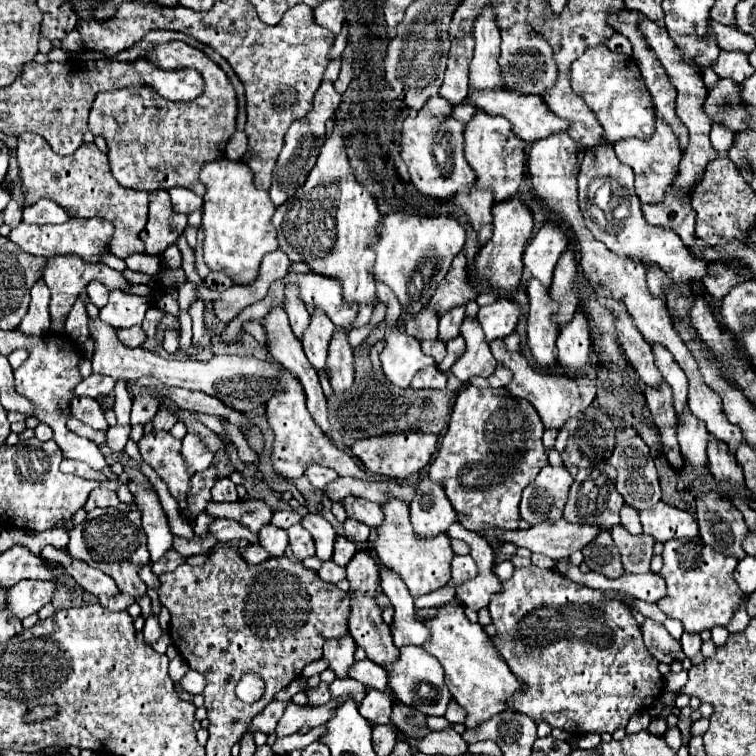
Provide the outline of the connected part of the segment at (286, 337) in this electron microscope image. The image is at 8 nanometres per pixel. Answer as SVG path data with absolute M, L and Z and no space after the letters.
M274 307L274 311L270 315L266 315L266 319L260 321L264 331L266 331L266 337L268 337L268 351L270 351L270 357L280 363L282 367L286 367L290 373L298 375L298 379L302 381L304 385L304 391L308 395L308 411L310 415L314 417L314 421L322 427L322 431L326 435L330 435L330 423L328 423L328 411L326 411L326 399L324 399L324 393L322 393L322 387L320 387L320 379L318 379L318 373L314 371L314 367L310 367L310 361L306 359L304 355L304 349L302 349L302 343L300 339L292 333L290 329L290 323L288 323L288 315L284 311L284 307Z

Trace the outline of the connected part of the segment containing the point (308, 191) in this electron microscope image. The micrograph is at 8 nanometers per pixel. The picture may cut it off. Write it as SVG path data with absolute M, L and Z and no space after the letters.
M330 125L306 183L288 197L272 217L278 229L280 249L284 253L294 253L294 259L308 263L312 271L340 279L348 301L374 303L376 289L374 277L370 275L370 245L378 241L378 221L380 213L374 197L356 181L350 167L344 147L344 129L340 125Z

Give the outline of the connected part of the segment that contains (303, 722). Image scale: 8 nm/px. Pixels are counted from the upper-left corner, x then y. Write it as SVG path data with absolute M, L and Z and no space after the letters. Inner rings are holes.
M342 695L342 697L336 697L336 699L330 699L330 703L320 705L320 707L312 707L312 705L300 707L296 703L288 703L282 719L278 721L276 735L278 737L294 735L302 727L318 727L318 725L324 725L334 715L334 703L342 703L342 699L350 699L350 695Z

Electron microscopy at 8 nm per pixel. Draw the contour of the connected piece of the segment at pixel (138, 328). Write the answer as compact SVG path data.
M134 325L130 329L117 329L117 335L118 339L130 348L138 347L146 341L146 333L144 333L142 325Z

